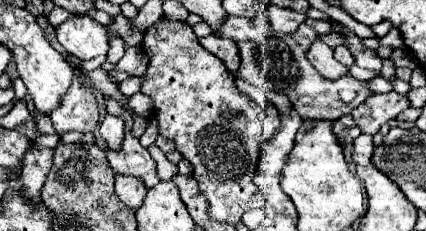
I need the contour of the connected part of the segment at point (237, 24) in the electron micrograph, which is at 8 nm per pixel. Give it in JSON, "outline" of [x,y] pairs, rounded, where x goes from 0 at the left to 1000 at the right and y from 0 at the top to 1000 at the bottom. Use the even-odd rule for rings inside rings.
{"outline":[[[526,69],[526,87],[516,95],[516,113],[507,121],[512,156],[540,165],[549,182],[563,173],[592,173],[596,165],[596,121],[587,87],[573,87],[563,69]]]}

